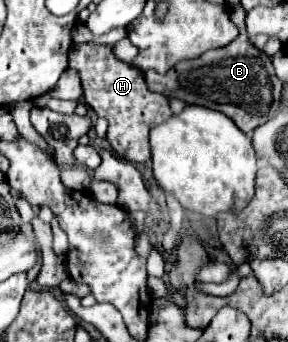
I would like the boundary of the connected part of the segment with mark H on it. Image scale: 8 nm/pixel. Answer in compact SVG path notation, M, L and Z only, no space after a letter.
M74 44L70 52L69 68L81 68L85 102L109 122L107 140L111 148L127 162L147 162L151 158L149 132L157 124L171 118L171 108L165 96L147 88L143 72L131 64L121 62L109 44Z

